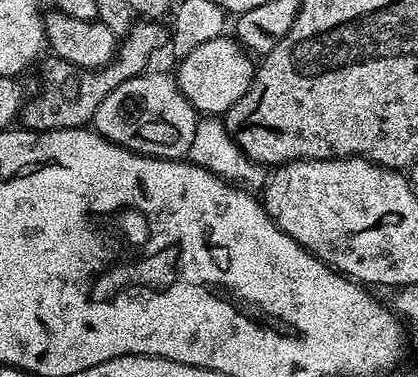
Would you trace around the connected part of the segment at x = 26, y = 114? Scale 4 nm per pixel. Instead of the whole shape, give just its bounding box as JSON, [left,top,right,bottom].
[20,19,167,133]

